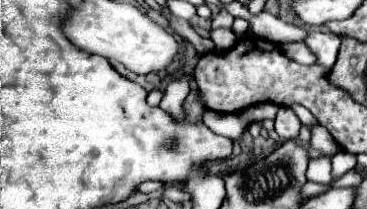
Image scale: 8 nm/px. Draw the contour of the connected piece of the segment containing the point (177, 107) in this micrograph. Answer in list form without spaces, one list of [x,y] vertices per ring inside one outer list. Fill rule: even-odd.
[[[179,74],[177,78],[169,80],[165,90],[163,90],[163,100],[161,100],[161,108],[163,110],[169,110],[171,114],[181,114],[181,104],[185,100],[185,96],[189,94],[189,80],[191,76],[189,74]]]

